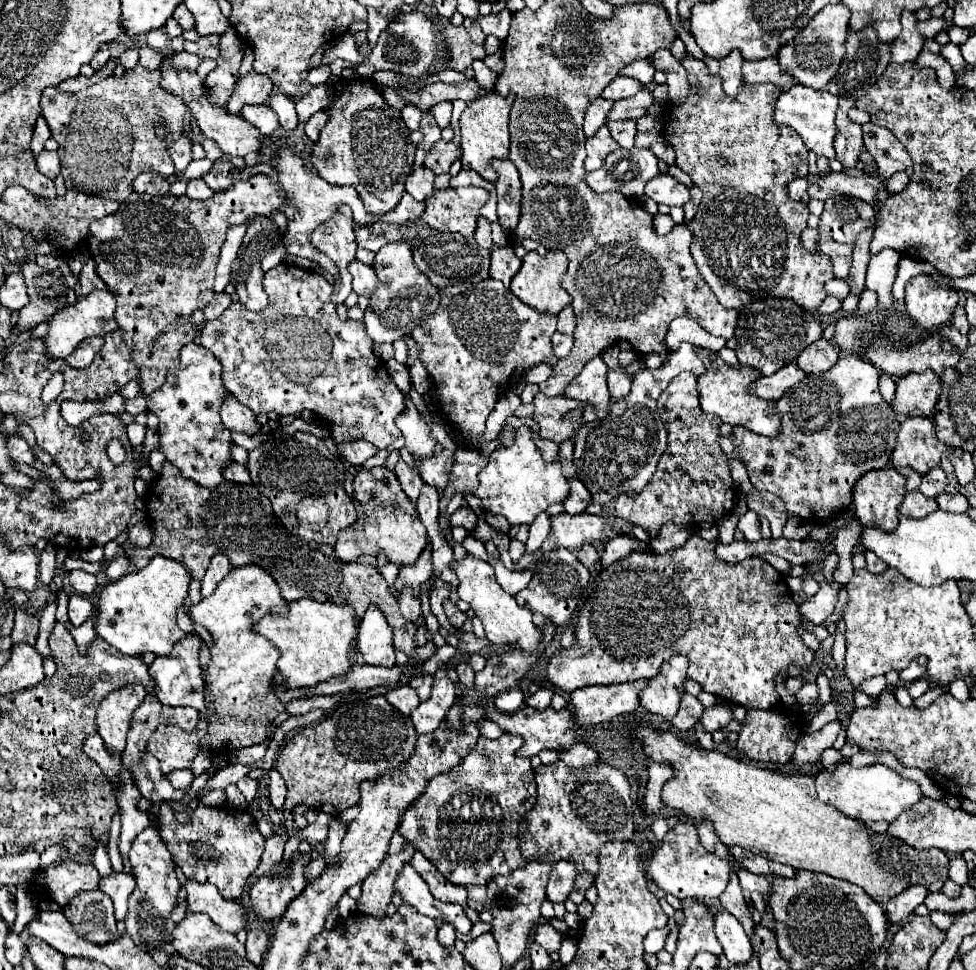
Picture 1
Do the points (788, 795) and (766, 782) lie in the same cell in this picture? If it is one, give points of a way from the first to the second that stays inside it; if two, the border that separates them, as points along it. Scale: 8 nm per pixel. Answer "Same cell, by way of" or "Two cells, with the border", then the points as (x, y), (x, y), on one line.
Same cell, by way of (778, 782)

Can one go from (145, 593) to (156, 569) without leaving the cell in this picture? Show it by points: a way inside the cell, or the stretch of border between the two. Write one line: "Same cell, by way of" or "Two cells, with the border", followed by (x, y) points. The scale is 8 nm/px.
Same cell, by way of (150, 581)

